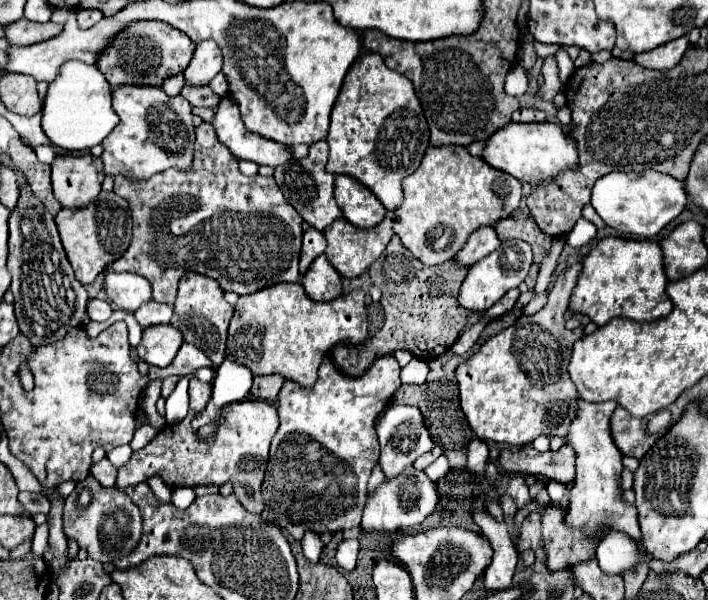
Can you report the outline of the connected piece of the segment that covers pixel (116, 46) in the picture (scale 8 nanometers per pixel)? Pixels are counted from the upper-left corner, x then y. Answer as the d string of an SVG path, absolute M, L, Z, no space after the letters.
M140 22L126 28L118 40L98 58L98 68L112 88L120 84L138 84L138 86L160 86L164 78L180 74L192 60L196 44L180 30L160 24L160 22Z

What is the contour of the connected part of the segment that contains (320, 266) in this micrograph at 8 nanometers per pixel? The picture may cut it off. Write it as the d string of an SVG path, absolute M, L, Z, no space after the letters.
M320 254L310 264L308 272L302 276L300 282L306 290L306 294L318 302L328 302L328 300L334 300L342 294L342 276L326 260L324 254Z

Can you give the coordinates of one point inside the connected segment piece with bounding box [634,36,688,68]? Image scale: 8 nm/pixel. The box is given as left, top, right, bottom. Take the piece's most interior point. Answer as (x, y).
(668, 55)

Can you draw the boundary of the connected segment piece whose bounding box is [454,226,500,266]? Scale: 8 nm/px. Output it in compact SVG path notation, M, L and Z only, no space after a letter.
M482 226L478 228L474 234L470 234L468 242L464 244L464 248L454 256L454 260L458 264L476 264L478 260L482 260L484 256L488 256L490 252L494 252L500 246L500 238L494 230L494 226Z

